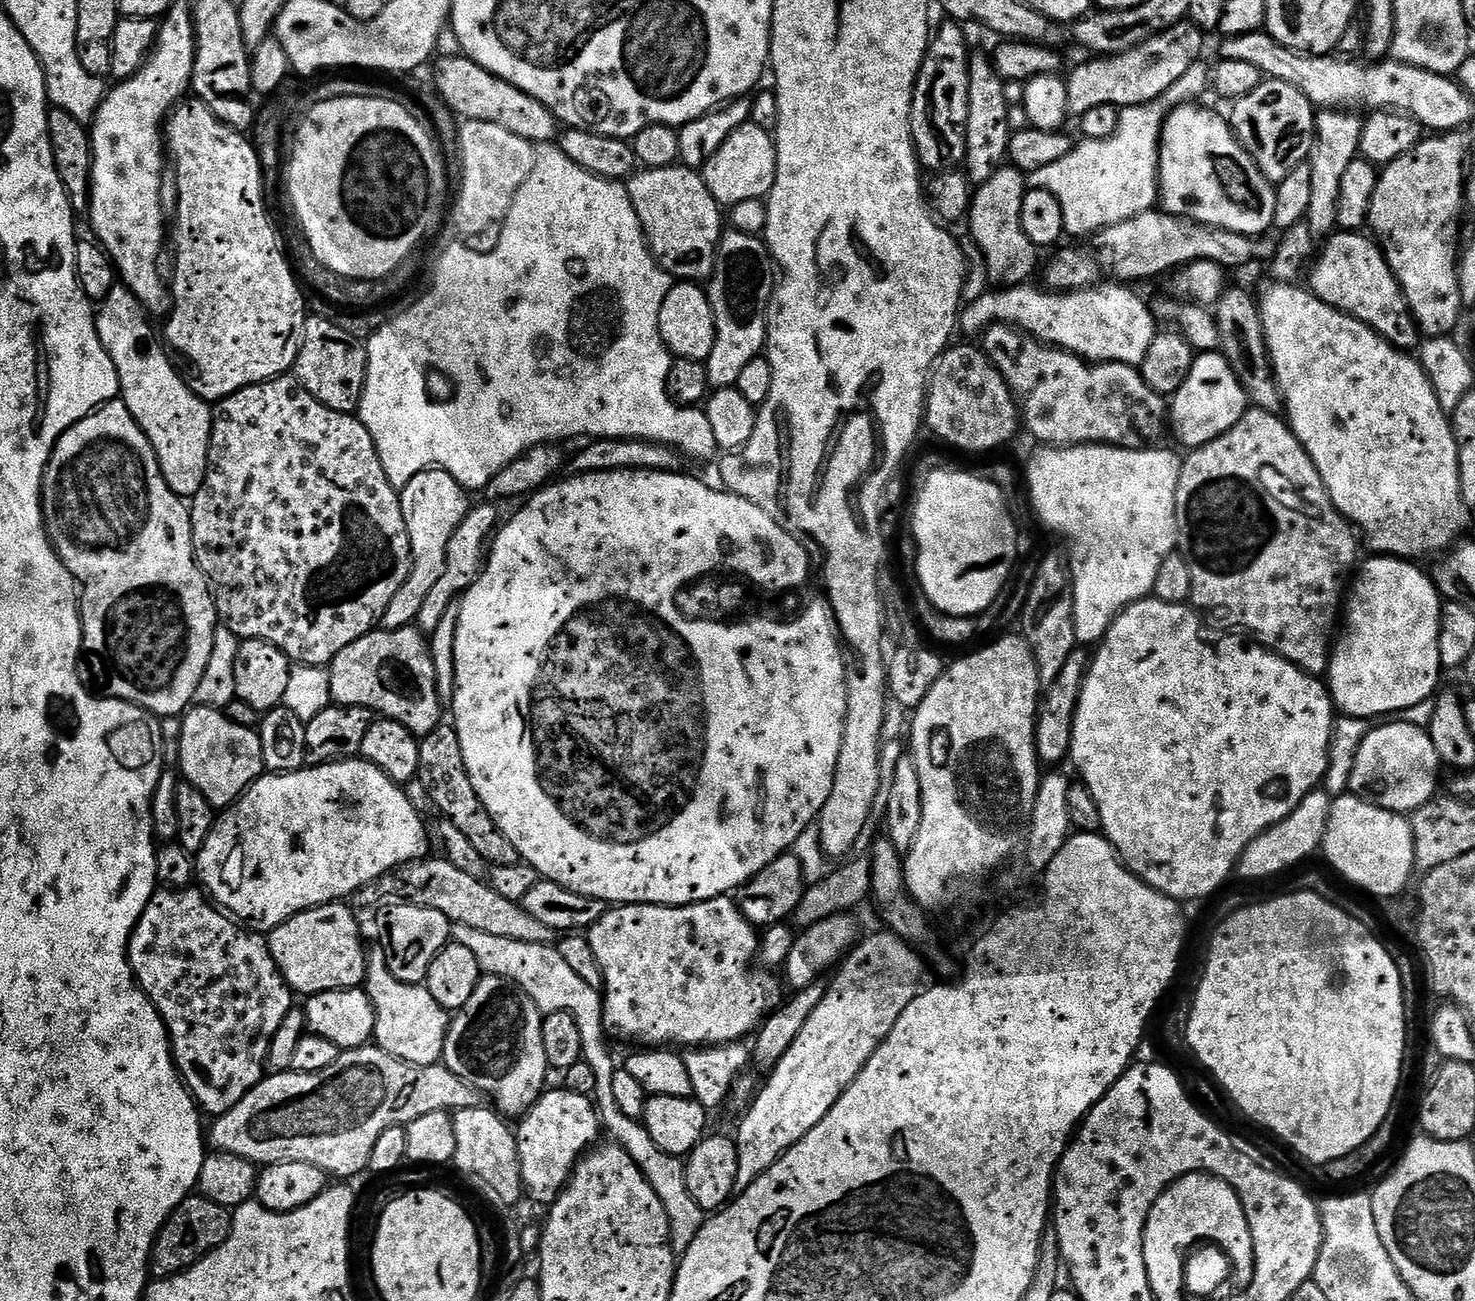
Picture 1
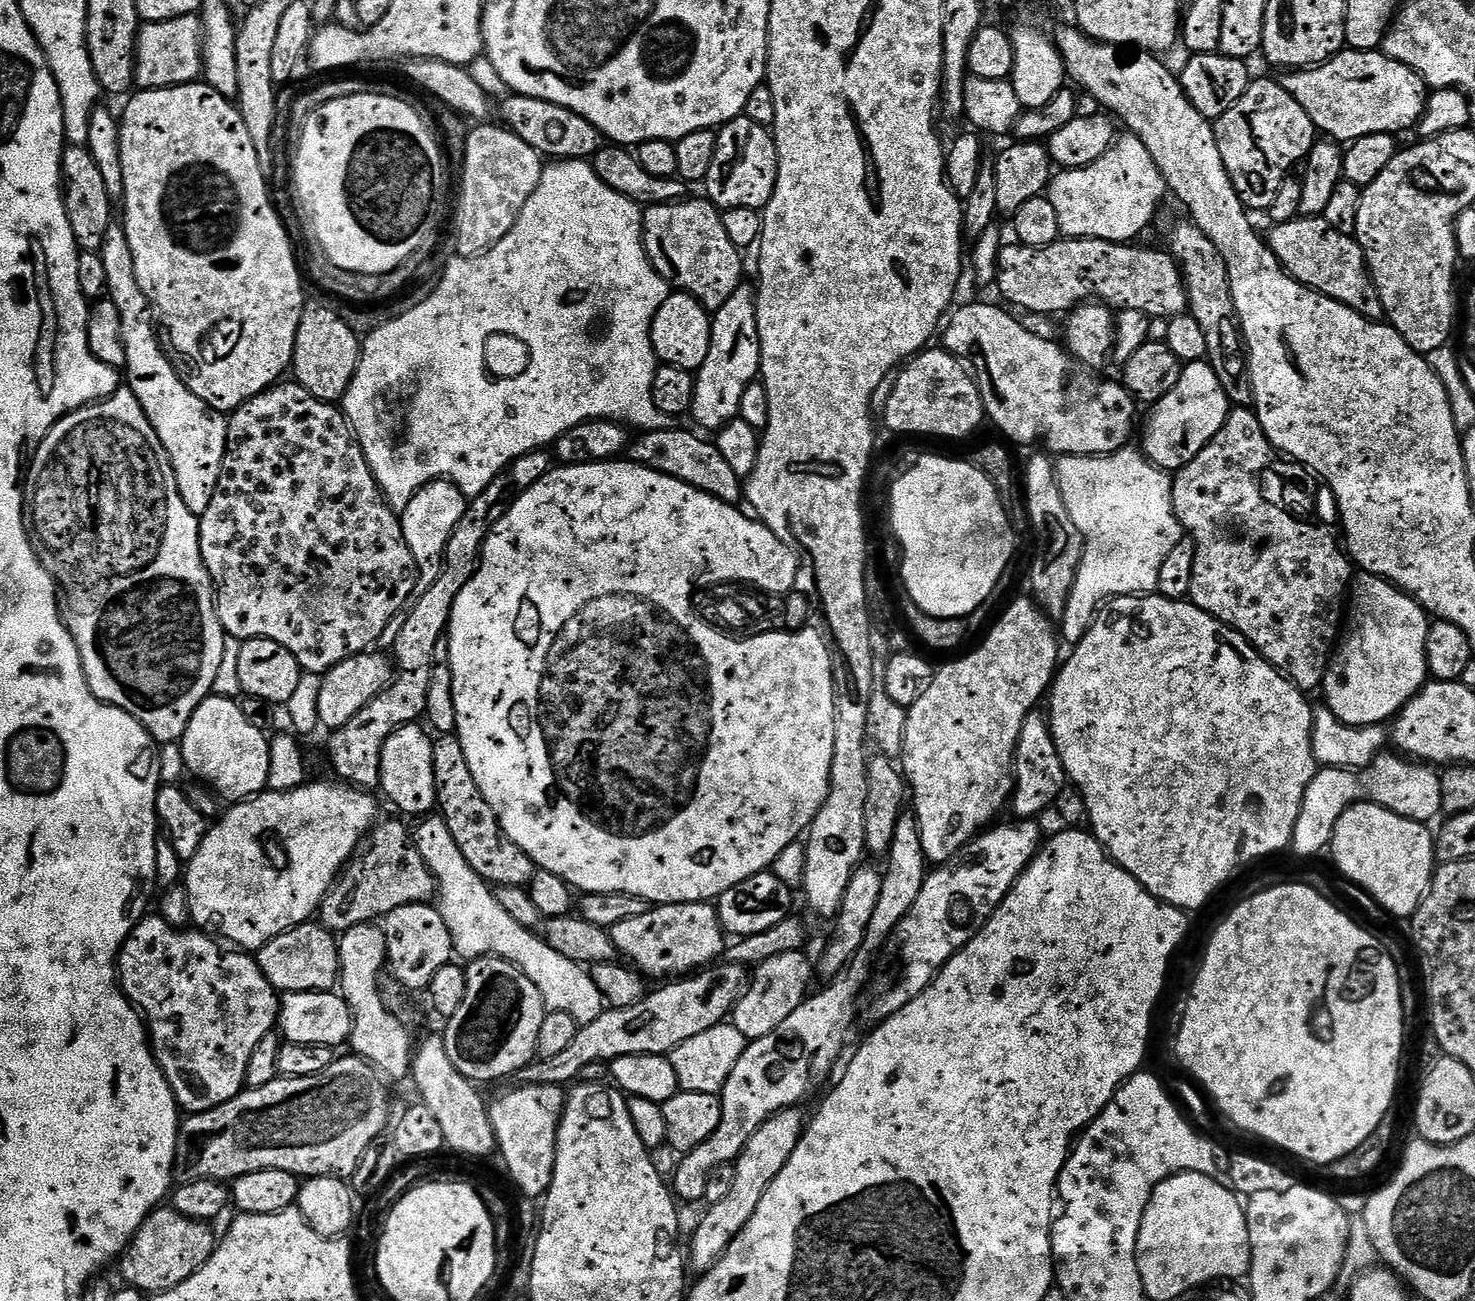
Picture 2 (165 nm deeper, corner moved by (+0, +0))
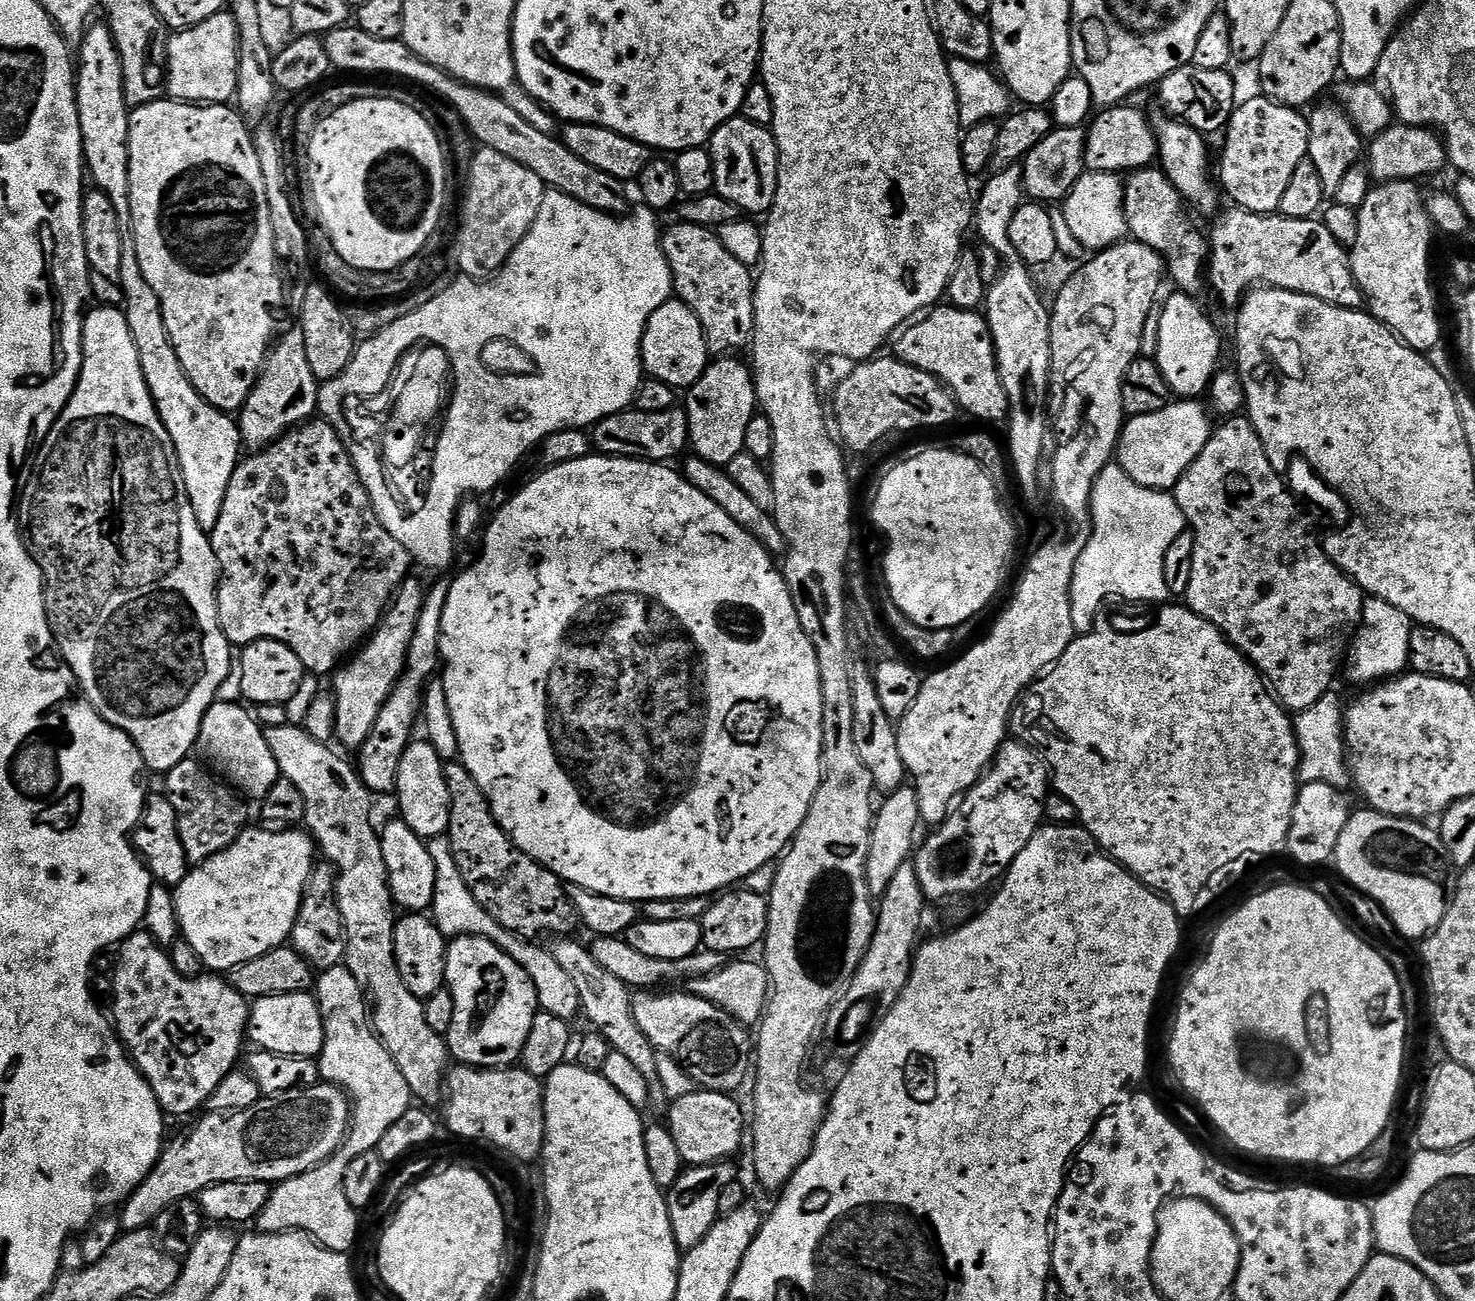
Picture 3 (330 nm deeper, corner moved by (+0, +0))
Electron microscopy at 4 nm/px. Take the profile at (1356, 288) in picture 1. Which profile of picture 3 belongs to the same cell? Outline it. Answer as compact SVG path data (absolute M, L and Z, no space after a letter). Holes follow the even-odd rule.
M1235 206L1229 209L1225 216L1215 217L1206 265L1210 292L1212 288L1213 294L1226 307L1235 309L1253 286L1306 294L1339 308L1360 310L1365 307L1366 297L1352 273L1349 249L1339 244L1319 219L1303 220L1279 214L1247 212Z

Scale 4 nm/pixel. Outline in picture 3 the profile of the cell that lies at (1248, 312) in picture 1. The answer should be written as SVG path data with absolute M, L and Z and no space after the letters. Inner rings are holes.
M1149 166L1147 168L1135 169L1135 171L1133 171L1131 175L1129 175L1127 179L1123 181L1123 186L1124 186L1124 217L1126 218L1126 222L1128 223L1128 236L1131 237L1131 239L1138 241L1140 244L1150 246L1152 249L1154 249L1154 251L1160 253L1160 255L1164 257L1167 275L1170 277L1170 280L1172 276L1173 282L1176 283L1175 287L1179 289L1179 291L1187 292L1188 295L1193 298L1199 297L1201 295L1199 292L1202 291L1203 288L1205 291L1206 288L1205 268L1208 263L1210 244L1209 241L1206 239L1205 233L1203 236L1203 234L1200 233L1198 229L1191 228L1191 226L1188 225L1188 220L1186 217L1184 217L1184 208L1186 209L1186 201L1184 197L1181 196L1179 190L1177 190L1176 187L1174 186L1174 182L1170 182L1170 178L1159 167Z

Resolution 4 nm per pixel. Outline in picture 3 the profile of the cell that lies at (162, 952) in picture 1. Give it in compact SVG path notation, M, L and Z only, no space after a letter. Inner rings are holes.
M146 931L133 932L119 945L118 951L120 957L116 960L116 977L112 980L110 1016L120 1043L128 1049L132 1063L144 1075L161 1109L169 1117L199 1113L207 1105L210 1094L218 1090L218 1082L237 1067L240 1047L246 1044L249 997L242 995L220 974L197 977L178 974L171 955Z

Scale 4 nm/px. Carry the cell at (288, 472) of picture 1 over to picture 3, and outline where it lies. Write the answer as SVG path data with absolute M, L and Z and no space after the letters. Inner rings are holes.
M323 418L305 420L304 423L288 429L284 435L277 437L269 446L248 455L245 455L236 465L234 474L230 478L230 486L226 486L226 502L222 502L222 514L218 514L218 522L210 529L212 549L220 564L220 578L216 589L220 625L226 634L228 643L233 646L253 644L255 640L277 640L290 646L290 650L294 650L294 654L298 654L305 673L324 678L327 672L335 673L341 661L361 641L371 636L376 627L380 625L381 620L385 619L390 601L395 597L400 585L409 579L410 569L404 564L404 560L409 556L408 551L388 533L388 528L378 518L370 494L346 450L342 438L334 430L334 426L328 424L327 420Z

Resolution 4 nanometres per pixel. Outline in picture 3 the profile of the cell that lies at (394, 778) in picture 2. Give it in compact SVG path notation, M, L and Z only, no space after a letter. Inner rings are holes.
M424 738L413 739L398 765L394 799L400 803L399 819L425 842L443 837L450 822L450 790L446 790L444 766L438 750Z

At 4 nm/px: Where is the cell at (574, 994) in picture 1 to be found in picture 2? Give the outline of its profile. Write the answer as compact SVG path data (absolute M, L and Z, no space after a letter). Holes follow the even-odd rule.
M432 814L417 824L420 825L414 828L414 843L426 866L436 876L438 907L446 922L446 930L450 930L453 953L457 957L465 956L468 962L480 960L483 956L510 960L521 968L530 982L534 982L534 986L538 986L545 1009L570 1014L570 1018L580 1025L594 1022L606 1005L598 986L594 986L591 971L585 965L570 962L570 958L558 954L558 950L544 941L543 935L526 926L518 926L518 922L502 910L495 891L481 876L474 874L470 862L462 858L462 850L458 850L458 842L450 838L450 826L446 826L443 816Z

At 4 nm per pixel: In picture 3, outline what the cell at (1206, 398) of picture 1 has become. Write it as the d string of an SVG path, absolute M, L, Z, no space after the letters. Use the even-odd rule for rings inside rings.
M1180 398L1162 410L1154 410L1154 414L1125 419L1114 453L1115 463L1127 476L1134 478L1138 486L1175 489L1176 483L1184 477L1184 471L1196 461L1198 454L1202 454L1214 431L1214 424L1208 421L1209 409L1205 405L1204 409L1200 403L1196 398Z

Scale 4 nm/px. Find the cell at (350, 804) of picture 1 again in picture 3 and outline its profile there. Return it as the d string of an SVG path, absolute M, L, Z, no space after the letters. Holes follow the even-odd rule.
M245 827L240 837L226 850L195 865L174 888L181 937L194 946L194 954L198 954L205 969L216 974L231 973L233 968L266 954L272 948L281 947L291 937L304 897L304 887L314 867L312 859L318 856L317 845L307 831L252 827Z

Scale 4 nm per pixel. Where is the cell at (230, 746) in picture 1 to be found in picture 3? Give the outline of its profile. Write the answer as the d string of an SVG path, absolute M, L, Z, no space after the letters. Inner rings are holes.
M96 306L93 312L91 309L85 315L84 361L80 367L80 380L67 406L62 410L62 414L52 423L52 429L39 445L31 468L32 477L29 478L25 488L23 485L18 496L18 523L22 529L24 543L28 546L28 553L34 558L34 562L44 575L44 605L52 636L56 640L56 646L65 664L68 664L72 673L76 675L76 683L84 699L96 709L102 719L110 722L132 739L134 746L138 746L144 759L144 768L149 773L167 774L174 766L178 766L178 762L189 759L193 755L192 747L197 744L201 752L199 755L237 793L245 797L253 796L257 802L263 801L268 797L277 780L281 779L278 762L274 762L274 754L270 754L270 746L266 746L264 728L251 719L250 721L232 720L228 728L204 728L200 732L200 723L203 722L208 707L214 704L216 691L227 678L234 663L233 645L228 643L218 618L216 589L220 578L220 564L212 549L209 533L200 527L198 518L190 506L190 498L186 494L186 482L180 469L176 447L158 414L156 403L152 400L148 383L142 374L138 346L134 346L128 319L124 317L119 307Z

